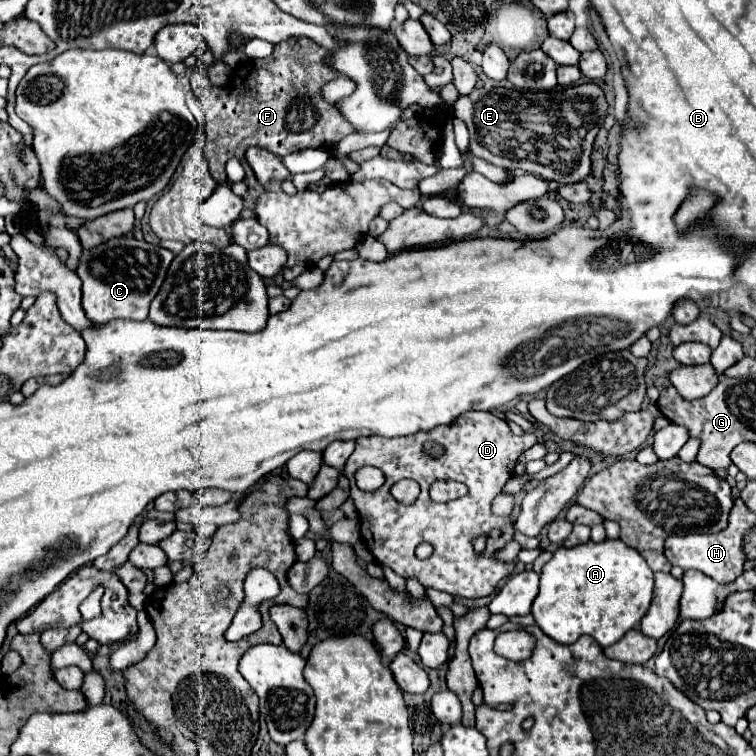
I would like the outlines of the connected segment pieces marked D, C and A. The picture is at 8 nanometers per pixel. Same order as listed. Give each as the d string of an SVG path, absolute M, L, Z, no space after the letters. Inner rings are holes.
M467 412L451 426L439 426L431 432L419 432L415 436L359 438L355 452L349 456L349 472L345 466L345 474L351 480L351 498L355 500L361 516L361 538L371 550L375 562L389 566L403 578L417 578L425 588L435 588L465 598L489 596L497 588L499 580L509 576L515 566L513 562L501 564L493 558L495 550L503 548L511 540L513 526L509 516L497 518L491 514L491 500L511 478L517 458L533 444L537 444L537 436L533 432L523 432L517 436L511 432L507 422L497 418L493 412ZM427 440L435 440L445 446L445 454L439 460L423 454L423 442ZM367 464L385 474L385 484L375 492L363 492L355 484L355 472ZM401 478L413 478L421 486L419 498L409 506L393 500L389 492L391 486ZM443 478L463 482L469 492L463 498L445 504L433 502L429 496L429 486ZM489 530L499 530L501 536L487 538L485 552L475 554L471 538ZM421 542L429 542L435 548L433 556L427 560L419 560L415 556L415 548Z
M133 236L111 238L91 250L85 250L77 274L83 280L83 310L93 324L105 324L115 318L145 320L149 304L159 292L167 268L173 260L173 252L149 244L145 240L135 240Z
M605 540L605 542L587 542L573 548L559 548L553 558L541 570L541 588L533 602L531 614L539 628L559 644L573 644L579 636L593 636L603 648L615 644L625 632L637 628L649 604L653 600L653 570L647 562L629 548L621 540Z

